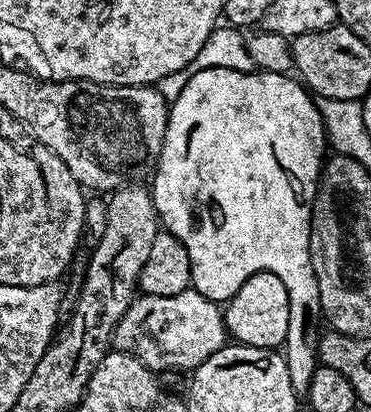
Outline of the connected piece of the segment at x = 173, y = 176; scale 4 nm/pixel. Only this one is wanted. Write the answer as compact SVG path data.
M230 64L227 68L205 68L192 76L175 102L170 103L167 112L165 140L161 144L159 159L155 161L153 167L155 179L149 182L149 189L155 210L159 213L162 229L177 240L181 240L181 244L185 246L185 252L189 254L191 286L198 294L205 296L210 302L225 304L235 295L237 288L241 288L241 284L245 284L245 280L249 280L249 276L262 270L268 270L269 273L275 274L281 280L281 284L285 284L285 292L289 292L289 332L283 341L281 353L289 368L289 380L293 380L296 395L303 396L306 395L309 388L309 380L313 380L313 372L321 365L319 339L325 326L321 308L321 292L317 288L317 276L313 272L313 260L311 259L311 209L319 187L319 173L323 170L325 155L329 150L327 130L323 126L323 117L316 99L312 97L302 81L296 80L290 73L274 74L272 71L258 68L250 69L236 70L236 67Z

